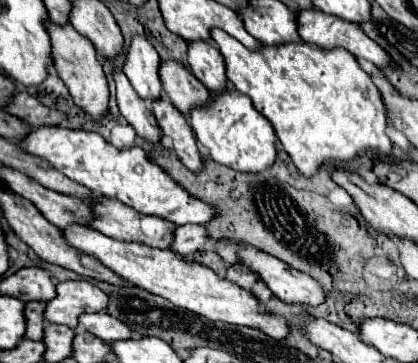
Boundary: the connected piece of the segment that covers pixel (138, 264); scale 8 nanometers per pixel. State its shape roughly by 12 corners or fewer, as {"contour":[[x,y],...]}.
{"contour":[[82,225],[70,247],[212,321],[288,335],[252,293],[168,249]]}

